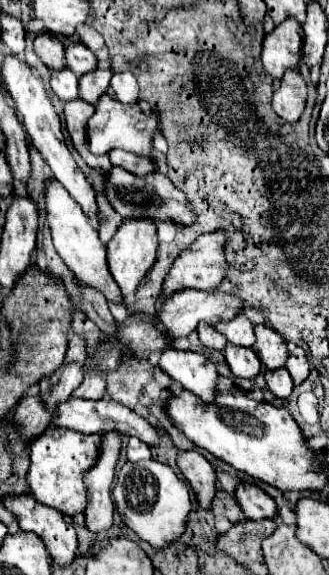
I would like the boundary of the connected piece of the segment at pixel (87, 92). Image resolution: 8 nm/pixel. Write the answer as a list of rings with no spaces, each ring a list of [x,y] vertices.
[[[95,69],[79,79],[79,97],[91,105],[97,105],[99,97],[109,89],[111,69]]]

